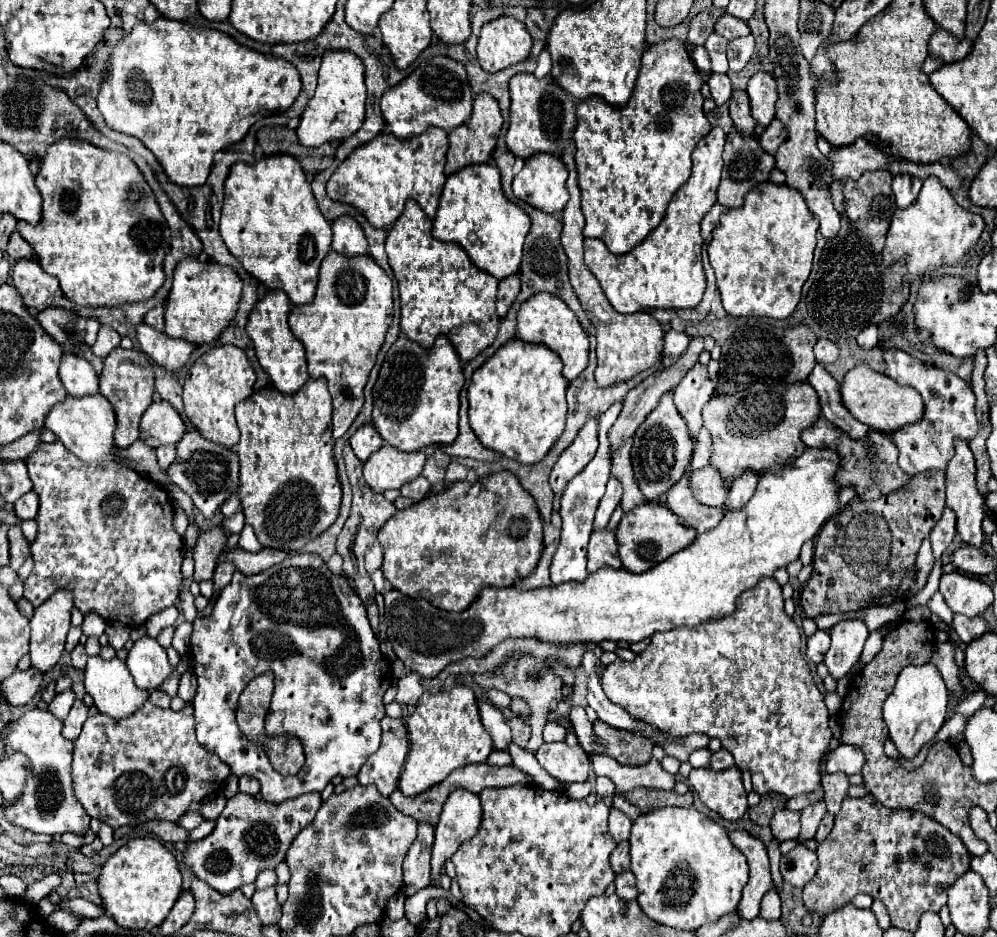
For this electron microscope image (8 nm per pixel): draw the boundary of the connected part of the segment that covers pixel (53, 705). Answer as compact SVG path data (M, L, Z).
M68 688L68 690L64 690L64 692L60 692L60 694L56 694L56 698L48 704L48 710L56 716L56 718L60 718L60 720L64 720L66 716L68 716L68 712L70 712L70 708L72 708L72 702L74 702L74 692L72 692L72 688Z

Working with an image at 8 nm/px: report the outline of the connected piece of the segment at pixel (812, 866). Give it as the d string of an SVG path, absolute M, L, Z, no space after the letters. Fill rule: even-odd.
M802 844L784 854L780 862L782 878L794 888L802 888L816 874L816 870L818 870L816 852Z

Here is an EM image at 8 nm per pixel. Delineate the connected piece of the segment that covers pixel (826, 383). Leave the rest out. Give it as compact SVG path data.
M816 364L814 366L808 382L818 392L820 406L822 406L822 414L830 422L834 422L836 426L844 428L852 438L858 438L858 440L868 434L868 426L866 424L860 424L852 414L848 414L846 406L842 404L840 384L824 370L822 364Z

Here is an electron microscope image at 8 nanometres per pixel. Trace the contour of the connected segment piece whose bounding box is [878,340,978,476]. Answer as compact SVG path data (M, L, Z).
M884 340L878 342L878 348L884 354L886 374L904 386L916 388L922 394L924 404L926 404L926 414L920 420L920 424L912 424L912 426L902 428L892 434L892 438L900 450L900 458L898 458L900 468L910 476L920 474L924 470L944 470L948 460L954 454L954 438L970 440L978 428L978 420L976 420L976 412L974 412L976 400L974 400L974 392L972 392L970 384L966 384L962 378L958 378L952 372L926 366L920 360L912 358L910 354L906 354L898 348L888 348L884 344Z

